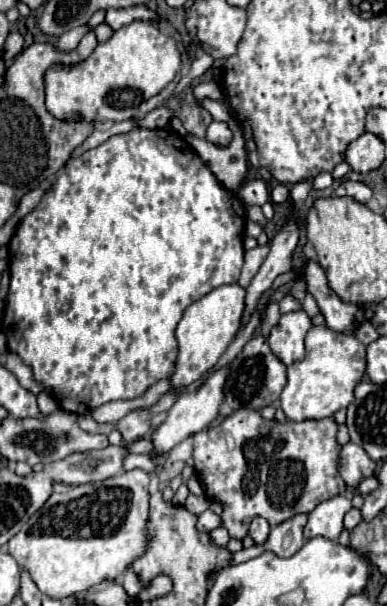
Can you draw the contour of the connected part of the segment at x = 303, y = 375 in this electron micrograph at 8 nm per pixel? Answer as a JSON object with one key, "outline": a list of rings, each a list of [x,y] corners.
{"outline":[[[313,325],[305,337],[307,355],[303,361],[295,361],[287,367],[287,385],[281,393],[281,409],[285,411],[289,421],[305,421],[305,419],[325,419],[331,417],[335,411],[347,407],[353,401],[353,389],[361,381],[367,359],[365,359],[365,345],[349,333],[331,331],[325,325]]]}

